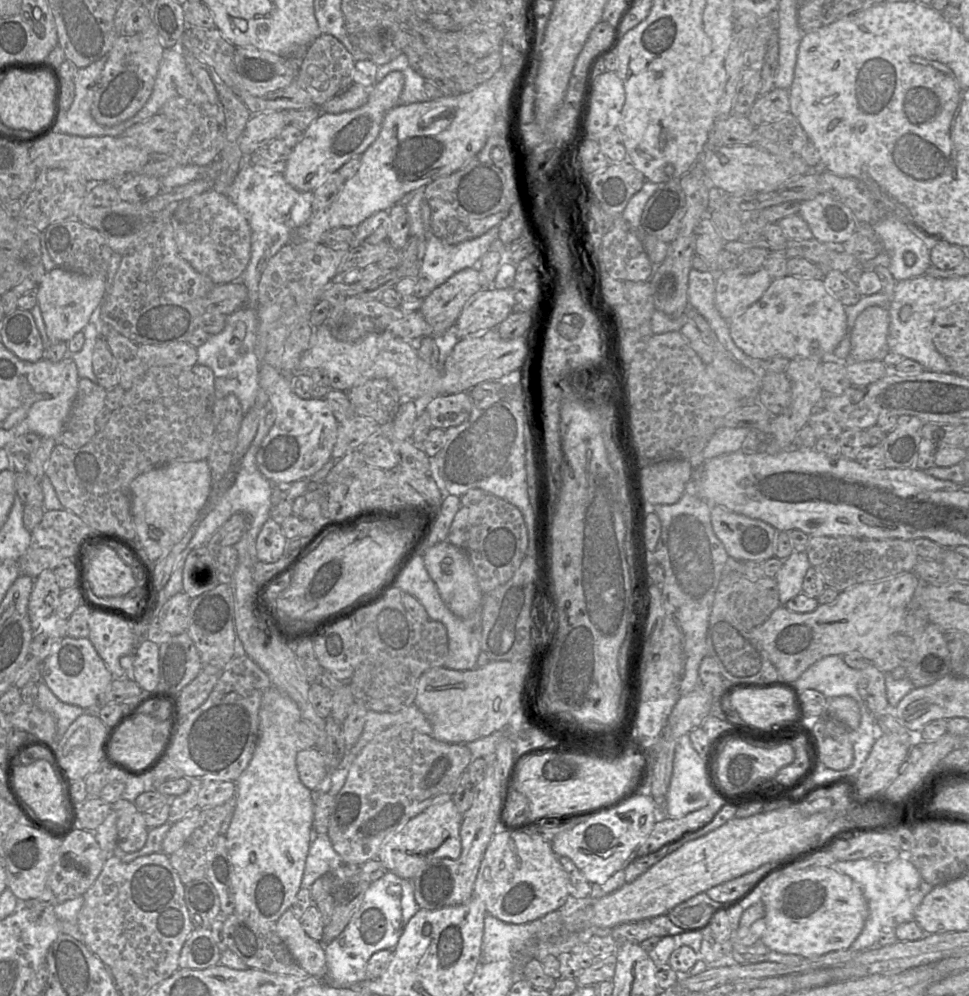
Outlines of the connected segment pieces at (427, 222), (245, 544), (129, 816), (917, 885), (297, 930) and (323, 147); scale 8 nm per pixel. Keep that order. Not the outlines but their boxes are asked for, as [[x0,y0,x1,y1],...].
[[419,197,498,286],[156,420,273,610],[112,798,149,853],[830,853,933,951],[276,908,328,980],[283,71,403,192]]

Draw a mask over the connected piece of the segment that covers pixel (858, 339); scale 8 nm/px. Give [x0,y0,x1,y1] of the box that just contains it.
[849,306,890,361]

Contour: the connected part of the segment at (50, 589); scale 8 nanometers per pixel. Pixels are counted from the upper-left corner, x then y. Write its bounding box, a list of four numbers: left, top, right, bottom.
[28,569,61,632]

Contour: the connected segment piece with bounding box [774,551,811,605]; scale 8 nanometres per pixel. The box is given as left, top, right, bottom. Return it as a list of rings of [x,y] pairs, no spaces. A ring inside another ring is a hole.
[[[793,551],[774,579],[777,582],[781,605],[802,593],[807,570],[811,567],[806,551]]]

